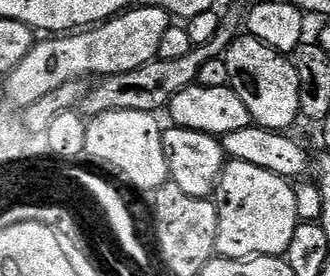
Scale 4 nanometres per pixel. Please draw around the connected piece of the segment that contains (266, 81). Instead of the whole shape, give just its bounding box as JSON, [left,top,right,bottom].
[224,35,300,132]

